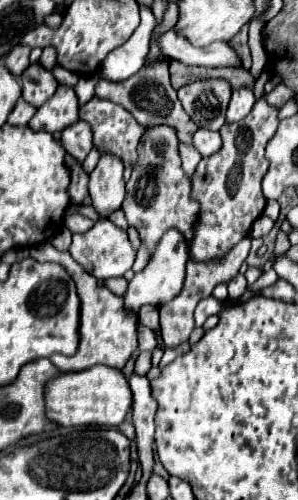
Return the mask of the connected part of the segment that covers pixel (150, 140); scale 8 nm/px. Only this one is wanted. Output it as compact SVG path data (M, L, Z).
M155 125L147 127L139 143L139 159L133 167L133 175L127 183L127 197L123 201L123 211L127 221L139 231L139 237L153 251L155 243L169 227L177 227L187 241L193 237L193 223L199 211L199 205L189 199L191 181L181 169L179 157L179 139L173 127Z

